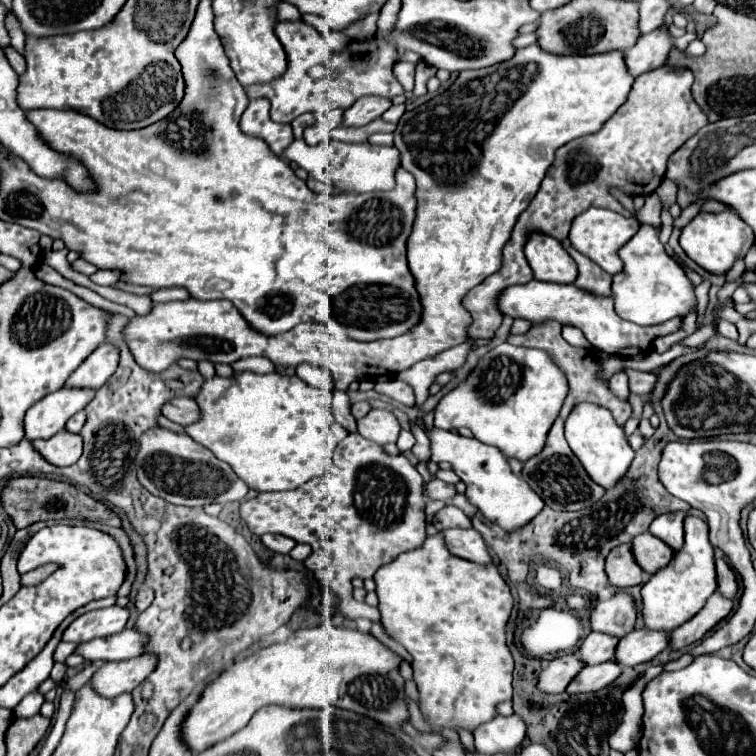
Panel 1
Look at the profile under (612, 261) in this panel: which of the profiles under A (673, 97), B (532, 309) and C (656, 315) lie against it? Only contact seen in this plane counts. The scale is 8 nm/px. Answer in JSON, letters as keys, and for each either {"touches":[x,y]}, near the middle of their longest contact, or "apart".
{"A":{"touches":[587,209]},"B":"apart","C":{"touches":[621,247]}}

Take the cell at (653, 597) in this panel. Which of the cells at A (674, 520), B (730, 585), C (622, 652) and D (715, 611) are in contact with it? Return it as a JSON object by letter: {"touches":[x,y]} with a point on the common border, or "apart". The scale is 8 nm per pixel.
{"A":{"touches":[683,532]},"B":{"touches":[716,575]},"C":{"touches":[657,630]},"D":{"touches":[694,614]}}

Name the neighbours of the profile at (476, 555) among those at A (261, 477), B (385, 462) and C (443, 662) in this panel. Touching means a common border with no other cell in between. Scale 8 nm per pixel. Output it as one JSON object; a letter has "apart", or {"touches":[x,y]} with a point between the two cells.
{"A":"apart","B":"apart","C":{"touches":[459,557]}}

